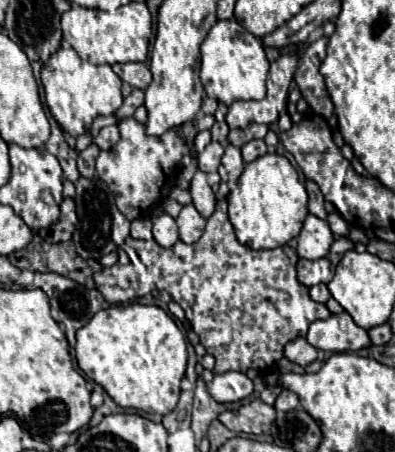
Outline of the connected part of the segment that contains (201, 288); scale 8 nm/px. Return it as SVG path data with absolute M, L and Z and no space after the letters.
M224 200L218 202L216 212L208 218L202 238L194 244L184 244L178 240L172 248L160 248L154 240L136 240L129 236L122 248L118 250L120 258L114 266L94 274L98 292L104 296L106 302L114 304L114 302L126 302L138 298L140 284L143 289L166 290L172 296L172 300L180 304L182 310L186 312L186 318L190 320L194 332L200 336L200 344L206 348L208 354L216 358L214 374L222 374L228 370L246 372L248 368L266 372L280 358L284 358L286 342L306 336L310 322L330 316L326 304L314 302L308 296L308 288L298 282L296 250L290 248L288 244L272 250L252 250L248 246L242 246L236 240L234 226L228 220L228 204Z

